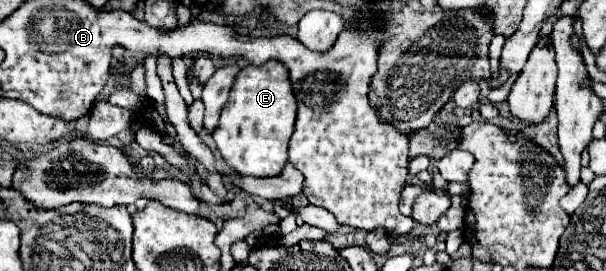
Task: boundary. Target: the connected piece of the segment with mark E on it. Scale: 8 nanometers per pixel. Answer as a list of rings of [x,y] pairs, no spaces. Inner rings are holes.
[[[267,61],[261,67],[243,67],[229,91],[229,99],[221,111],[221,125],[213,139],[225,163],[239,175],[275,177],[287,163],[287,147],[295,129],[297,101],[291,89],[289,71],[279,61]]]

